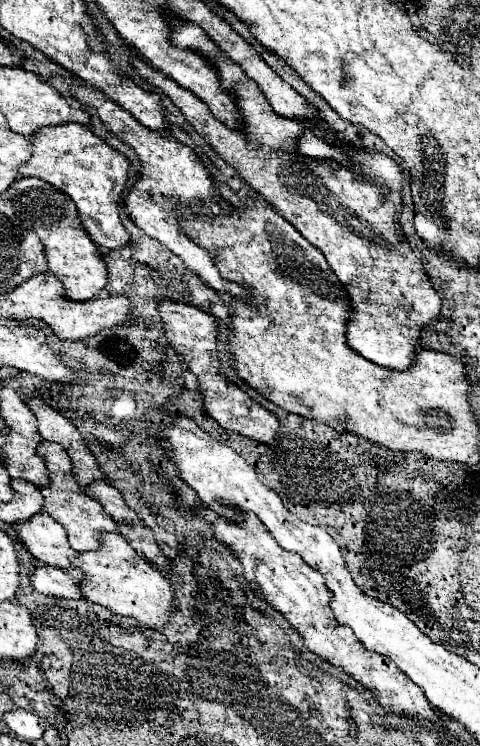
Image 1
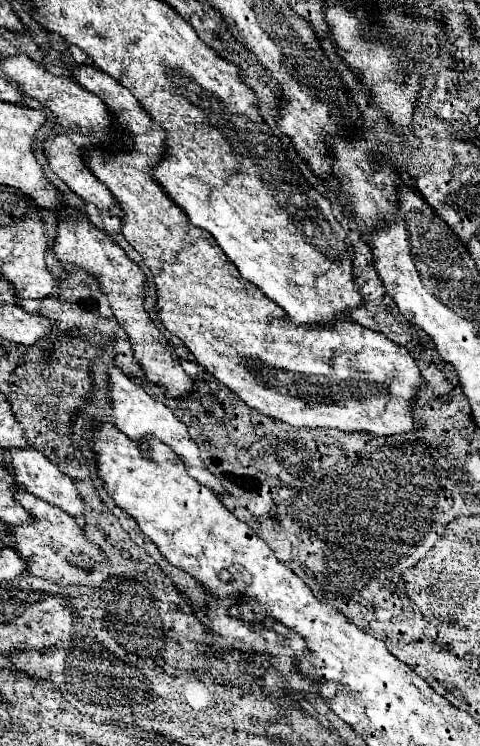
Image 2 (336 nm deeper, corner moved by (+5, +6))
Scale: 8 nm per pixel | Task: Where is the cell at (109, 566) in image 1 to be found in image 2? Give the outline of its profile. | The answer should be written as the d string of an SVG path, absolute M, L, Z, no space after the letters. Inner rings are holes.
M19 489L15 500L27 512L31 512L35 520L23 526L7 524L3 542L19 556L27 556L29 566L25 574L31 574L29 578L47 578L47 582L59 582L59 586L79 586L79 590L91 590L91 586L103 586L103 582L107 582L107 574L111 574L111 566L107 566L107 554L83 538L83 532L73 516L43 502L25 489ZM61 536L65 536L69 542L61 542Z

